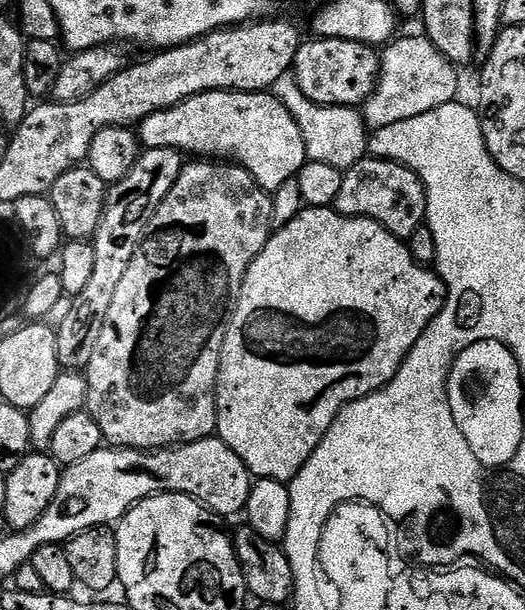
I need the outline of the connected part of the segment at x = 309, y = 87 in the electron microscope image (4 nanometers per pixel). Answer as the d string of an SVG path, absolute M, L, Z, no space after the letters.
M312 38L296 51L294 75L302 94L315 104L360 106L376 88L381 57L375 47L349 40Z

